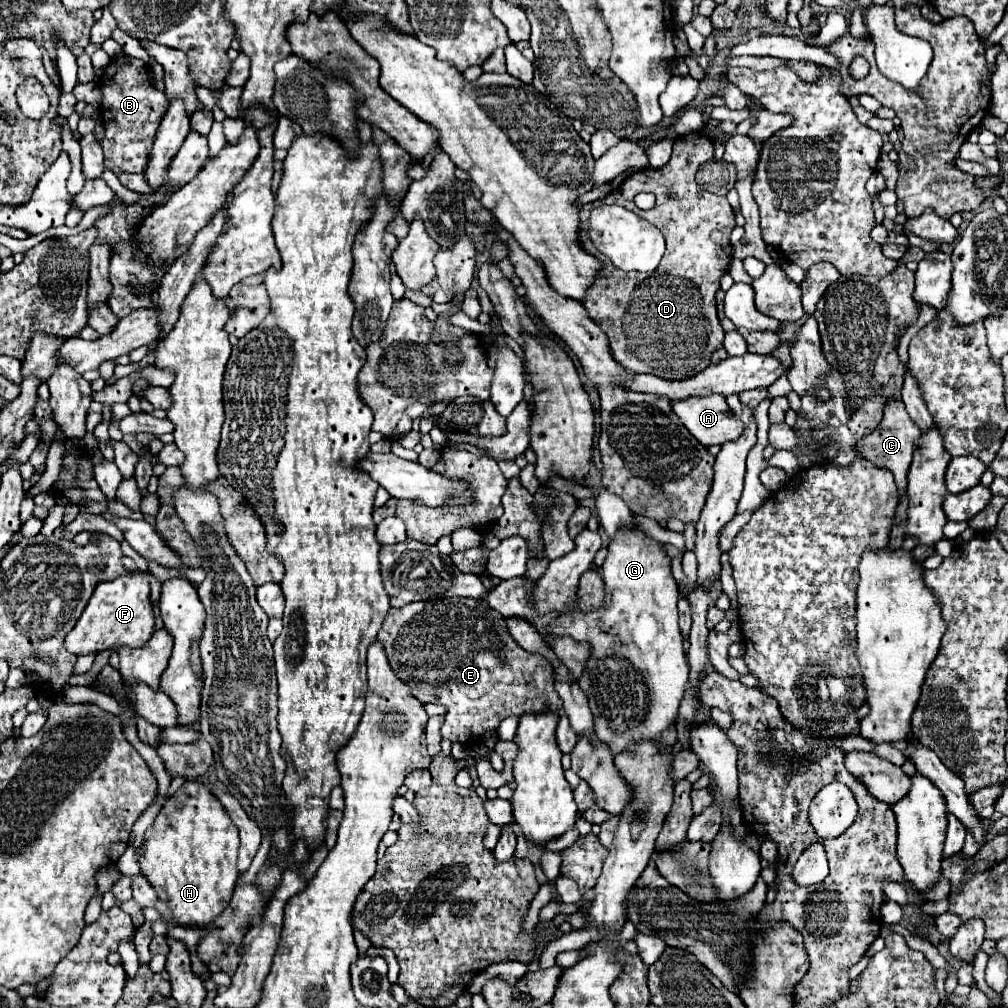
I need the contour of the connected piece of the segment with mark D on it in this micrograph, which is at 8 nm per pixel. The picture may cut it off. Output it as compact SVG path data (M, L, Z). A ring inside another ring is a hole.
M701 132L681 136L673 144L673 154L667 166L659 170L641 170L627 176L627 180L603 198L603 204L621 204L633 210L637 216L655 224L667 242L667 250L661 264L653 274L675 276L653 278L641 272L623 272L615 268L590 239L581 234L583 249L595 256L604 266L595 278L593 288L587 290L583 306L589 316L605 330L611 342L613 358L635 374L653 374L665 380L685 380L703 372L711 364L711 354L723 348L723 328L717 318L715 292L719 280L727 274L733 258L729 234L735 228L735 212L726 196L718 196L701 190L693 176L699 164L713 158L713 142ZM653 192L655 206L651 210L639 210L633 202L635 194ZM593 298L601 298L605 306L593 308Z

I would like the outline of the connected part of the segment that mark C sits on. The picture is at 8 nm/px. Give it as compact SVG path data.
M889 400L885 404L881 424L877 426L877 430L873 430L865 438L861 438L861 442L857 442L857 450L861 450L861 456L865 460L873 462L875 466L889 468L895 476L899 494L903 494L907 488L907 472L911 466L911 458L913 458L913 442L915 442L915 438L919 438L919 434L921 434L921 430L915 426L911 416L907 414L903 402L901 400Z

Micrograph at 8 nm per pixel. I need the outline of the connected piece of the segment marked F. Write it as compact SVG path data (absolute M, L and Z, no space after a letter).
M127 572L125 576L113 580L113 582L101 582L89 604L85 606L79 622L75 628L65 636L65 648L75 654L97 654L103 650L119 648L119 646L131 646L139 648L143 646L151 634L153 628L153 612L149 602L149 572Z

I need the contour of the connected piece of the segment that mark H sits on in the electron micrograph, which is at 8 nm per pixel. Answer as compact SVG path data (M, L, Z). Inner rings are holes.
M187 780L171 798L167 798L161 814L157 814L153 822L153 828L145 832L145 844L139 850L139 864L141 872L155 888L159 900L169 904L173 916L181 924L205 926L225 910L233 896L233 888L237 882L237 850L239 830L221 806L221 802L217 802L217 798L213 798L213 794L201 782Z

